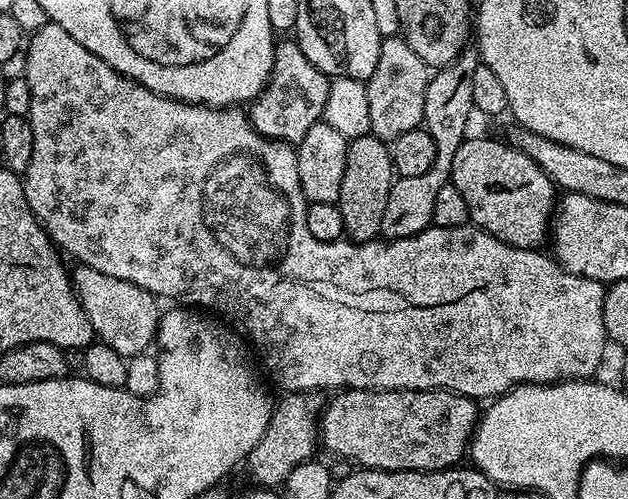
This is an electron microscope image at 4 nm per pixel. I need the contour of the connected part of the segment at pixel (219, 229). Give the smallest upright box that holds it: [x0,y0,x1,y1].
[22,21,609,401]

